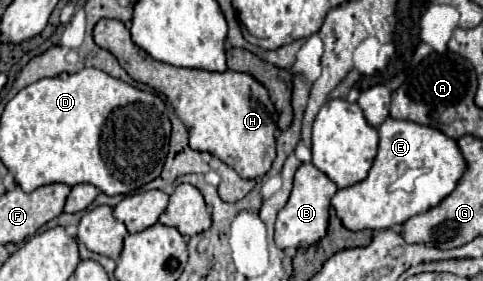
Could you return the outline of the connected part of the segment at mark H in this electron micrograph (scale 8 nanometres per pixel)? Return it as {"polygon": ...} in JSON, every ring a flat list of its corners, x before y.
{"polygon":[[102,18,94,28,94,42,112,52,128,76,162,92,174,106,178,118,188,128,188,144,192,150,210,152,226,162,242,178,254,180,264,176,276,158,276,122,278,114,268,98,266,88,250,74,240,72,206,72,192,68,176,68,150,58,130,40,130,30,120,20]]}

